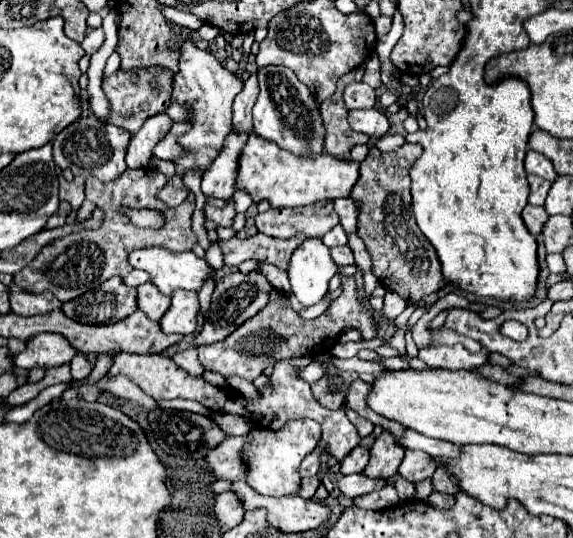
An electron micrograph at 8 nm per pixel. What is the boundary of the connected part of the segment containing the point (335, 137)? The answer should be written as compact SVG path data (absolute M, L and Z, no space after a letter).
M364 66L354 68L352 72L348 72L346 76L342 76L338 80L338 88L336 92L322 102L320 106L320 114L322 114L322 122L326 128L326 142L324 142L324 150L332 152L332 156L350 156L350 148L354 144L366 144L368 136L358 134L350 128L348 124L348 108L342 100L342 92L348 84L362 80L364 76Z

